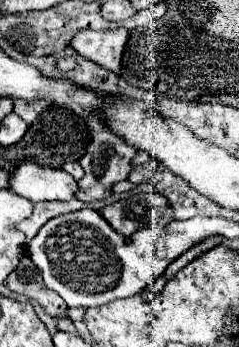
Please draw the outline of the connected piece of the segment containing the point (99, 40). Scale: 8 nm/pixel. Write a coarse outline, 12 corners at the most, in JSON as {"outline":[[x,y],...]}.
{"outline":[[124,27],[84,29],[70,45],[78,55],[120,73]]}

